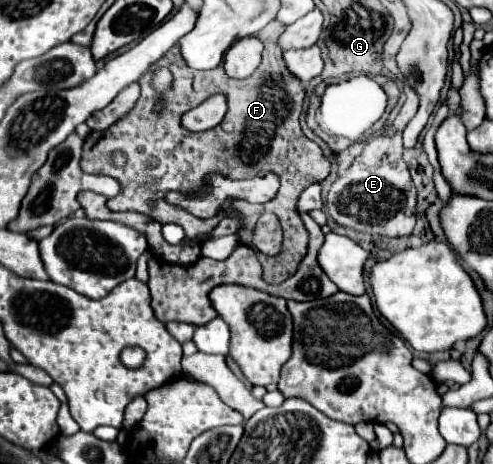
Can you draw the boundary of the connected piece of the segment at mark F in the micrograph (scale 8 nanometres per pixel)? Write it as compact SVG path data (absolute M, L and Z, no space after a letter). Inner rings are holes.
M272 20L266 28L256 32L256 38L262 40L264 52L262 52L262 62L258 70L246 78L246 80L230 80L226 76L224 68L218 66L214 70L194 70L188 68L180 48L174 46L158 64L156 68L168 68L172 70L172 88L166 92L156 92L152 88L152 76L146 74L144 80L140 82L142 86L142 96L134 110L124 118L118 120L112 128L106 132L92 132L86 142L84 142L84 154L82 154L82 170L88 174L104 174L112 176L120 182L122 190L120 196L108 200L110 210L134 210L152 216L154 220L168 220L174 224L180 224L186 230L186 236L198 238L210 234L218 222L222 220L224 210L220 210L216 216L202 220L178 206L170 206L164 202L164 194L170 190L180 192L184 195L208 195L208 186L204 178L210 172L222 172L224 176L232 179L252 178L252 176L262 176L268 172L276 172L280 176L280 192L274 200L266 204L250 204L250 202L236 202L236 208L242 212L248 212L246 218L246 228L240 230L242 242L250 248L252 244L252 234L256 220L268 210L274 212L280 218L280 224L284 228L284 250L282 254L270 258L264 254L258 254L258 260L262 262L264 268L264 280L270 284L284 282L290 278L296 270L298 264L302 262L302 256L306 256L308 250L308 232L304 228L304 222L298 214L296 202L302 194L304 188L310 184L322 182L330 174L330 160L324 156L322 148L306 138L300 130L300 112L302 112L302 102L306 96L306 90L302 82L288 72L284 58L282 58L282 48L278 46L278 38L284 32L284 24L278 20ZM212 94L224 94L228 98L228 112L226 120L234 124L234 130L226 134L220 126L206 130L206 132L188 132L182 128L182 114L196 108L202 104L208 96ZM164 98L166 108L160 114L154 114L154 102ZM116 151L121 151L126 155L126 164L118 168L112 162L112 156Z

